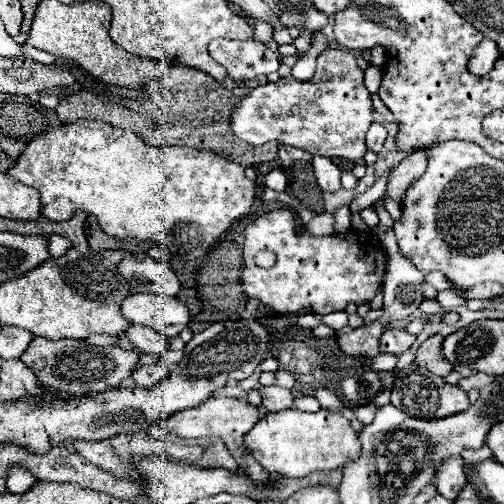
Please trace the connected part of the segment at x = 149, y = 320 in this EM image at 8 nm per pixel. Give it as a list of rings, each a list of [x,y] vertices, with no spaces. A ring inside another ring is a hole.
[[[133,294],[121,302],[121,314],[131,324],[141,324],[173,338],[187,328],[189,310],[177,300],[159,294]]]

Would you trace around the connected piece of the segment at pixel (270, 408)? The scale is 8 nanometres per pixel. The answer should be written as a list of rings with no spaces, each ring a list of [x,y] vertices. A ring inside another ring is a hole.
[[[265,386],[261,388],[261,396],[263,396],[263,408],[267,412],[279,412],[279,410],[289,410],[293,408],[293,394],[287,388],[279,388],[279,386]]]

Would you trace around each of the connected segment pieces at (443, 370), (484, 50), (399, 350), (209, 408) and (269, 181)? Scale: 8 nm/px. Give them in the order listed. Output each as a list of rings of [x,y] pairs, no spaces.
[[[435,334],[435,336],[427,338],[427,340],[419,346],[415,362],[417,362],[419,366],[425,366],[429,372],[433,372],[433,374],[437,374],[437,376],[447,376],[453,368],[451,368],[451,364],[443,358],[441,342],[443,342],[443,336],[441,336],[441,334]]]
[[[485,38],[485,40],[475,48],[475,52],[471,54],[469,70],[471,70],[473,74],[477,74],[477,76],[483,76],[483,74],[487,74],[487,72],[493,68],[493,64],[495,64],[497,58],[499,58],[497,44],[495,44],[493,40],[487,40],[487,38]]]
[[[385,332],[381,338],[381,352],[391,352],[391,354],[403,354],[411,344],[415,342],[415,336],[409,332]]]
[[[213,396],[209,398],[205,404],[201,404],[199,408],[189,408],[183,412],[177,412],[177,416],[167,416],[167,420],[161,420],[159,424],[163,424],[167,430],[175,432],[181,438],[205,438],[205,436],[219,436],[223,438],[225,446],[229,448],[229,452],[235,456],[239,470],[245,476],[251,476],[251,480],[259,480],[265,482],[269,478],[269,474],[259,468],[259,464],[247,456],[247,450],[243,448],[243,436],[261,420],[261,406],[253,406],[245,400],[237,400],[237,398],[223,398],[223,396]]]
[[[275,168],[275,170],[271,170],[271,172],[265,176],[265,186],[271,188],[271,190],[281,192],[281,190],[285,190],[285,184],[287,184],[287,178],[285,178],[285,174],[283,174],[281,168]]]

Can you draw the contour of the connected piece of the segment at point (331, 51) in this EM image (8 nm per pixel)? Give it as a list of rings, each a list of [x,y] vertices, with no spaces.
[[[327,48],[317,56],[317,70],[309,82],[299,82],[293,76],[289,76],[289,78],[279,78],[277,82],[269,82],[255,88],[235,108],[231,126],[239,140],[255,144],[255,146],[277,140],[287,146],[305,150],[309,154],[319,154],[327,158],[345,158],[345,160],[357,162],[367,152],[365,134],[373,122],[371,112],[373,112],[371,94],[367,92],[363,84],[363,70],[359,70],[357,58],[353,56],[353,52],[343,48]]]

